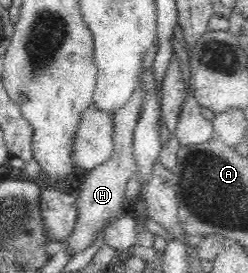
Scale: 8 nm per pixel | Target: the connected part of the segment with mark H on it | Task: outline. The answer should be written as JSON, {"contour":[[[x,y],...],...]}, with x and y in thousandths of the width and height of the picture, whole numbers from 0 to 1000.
{"contour":[[[565,300],[516,381],[460,414],[460,495],[452,495],[464,535],[460,568],[427,597],[395,604],[379,626],[347,630],[331,652],[331,674],[315,685],[315,795],[290,853],[258,875],[270,923],[290,938],[323,927],[347,905],[363,905],[387,883],[395,853],[411,850],[444,806],[500,784],[492,758],[516,733],[500,711],[500,685],[520,648],[540,645],[548,626],[536,571],[540,538],[532,535],[532,516],[540,516],[536,473],[581,359]]]}

